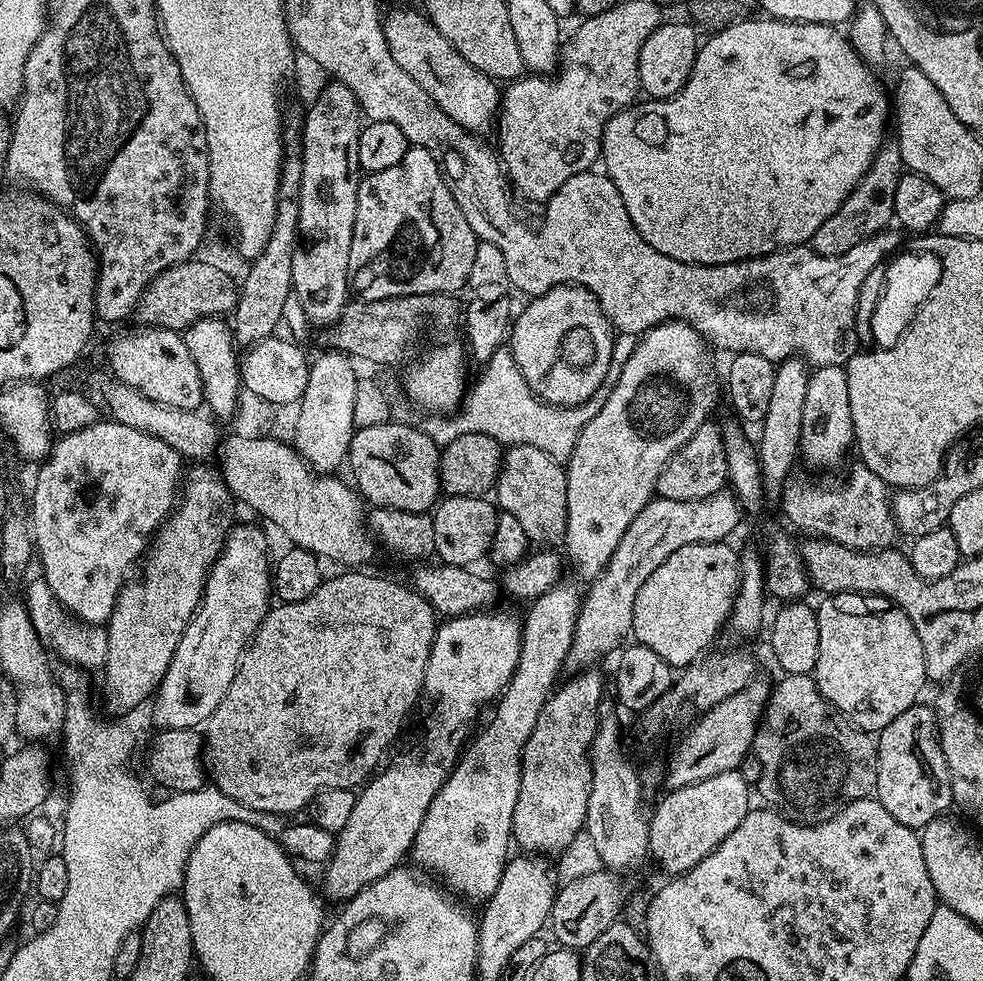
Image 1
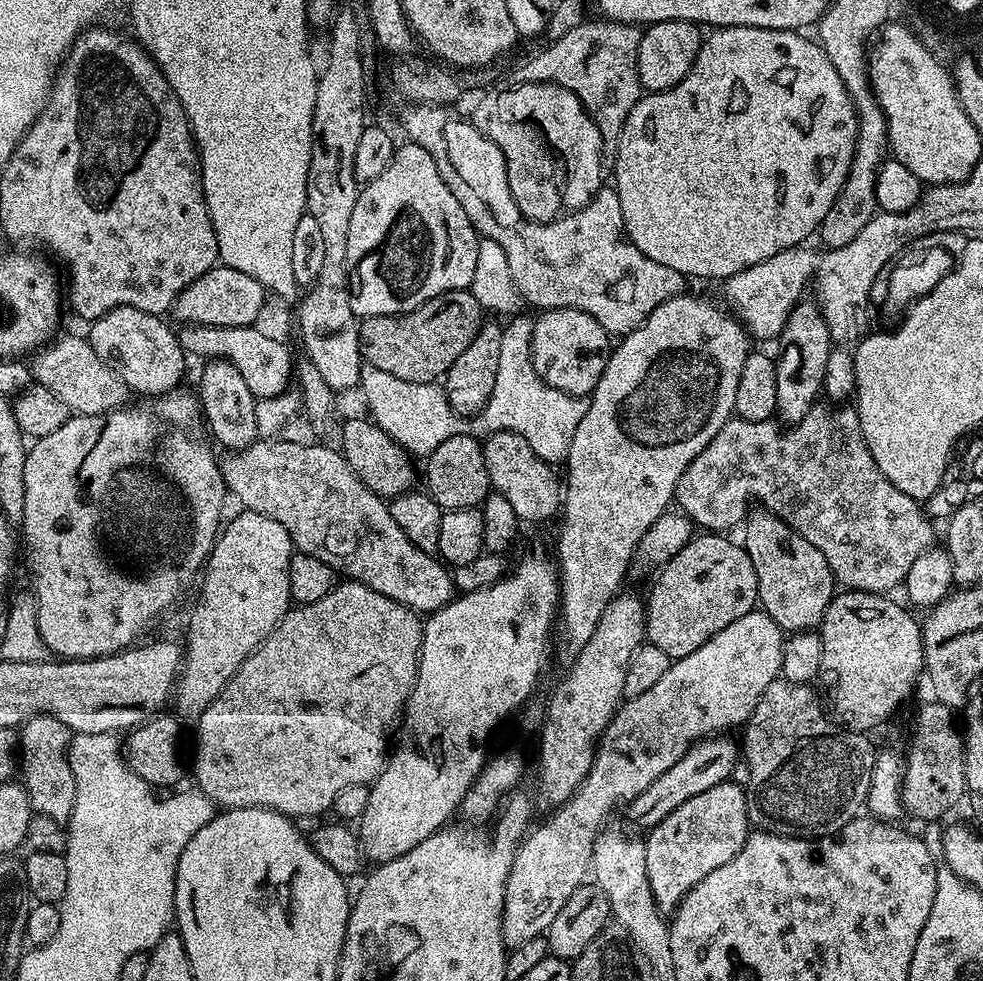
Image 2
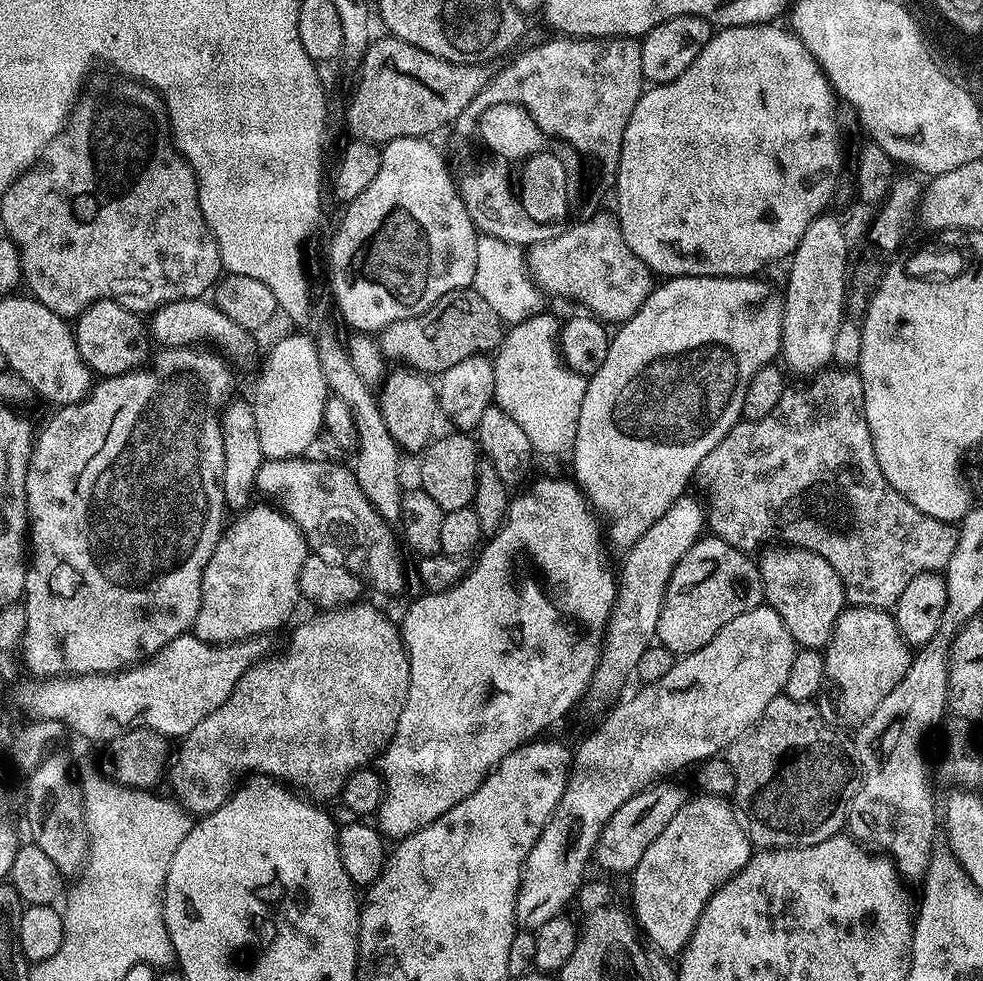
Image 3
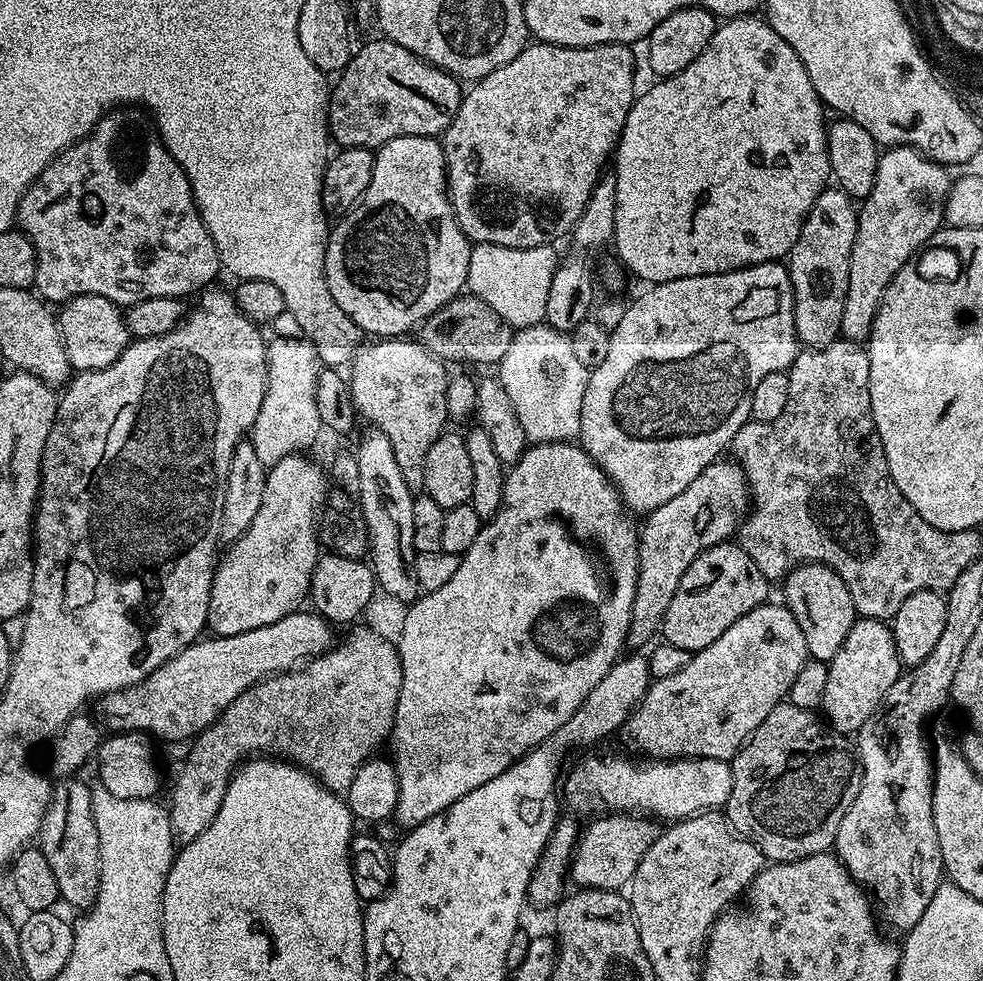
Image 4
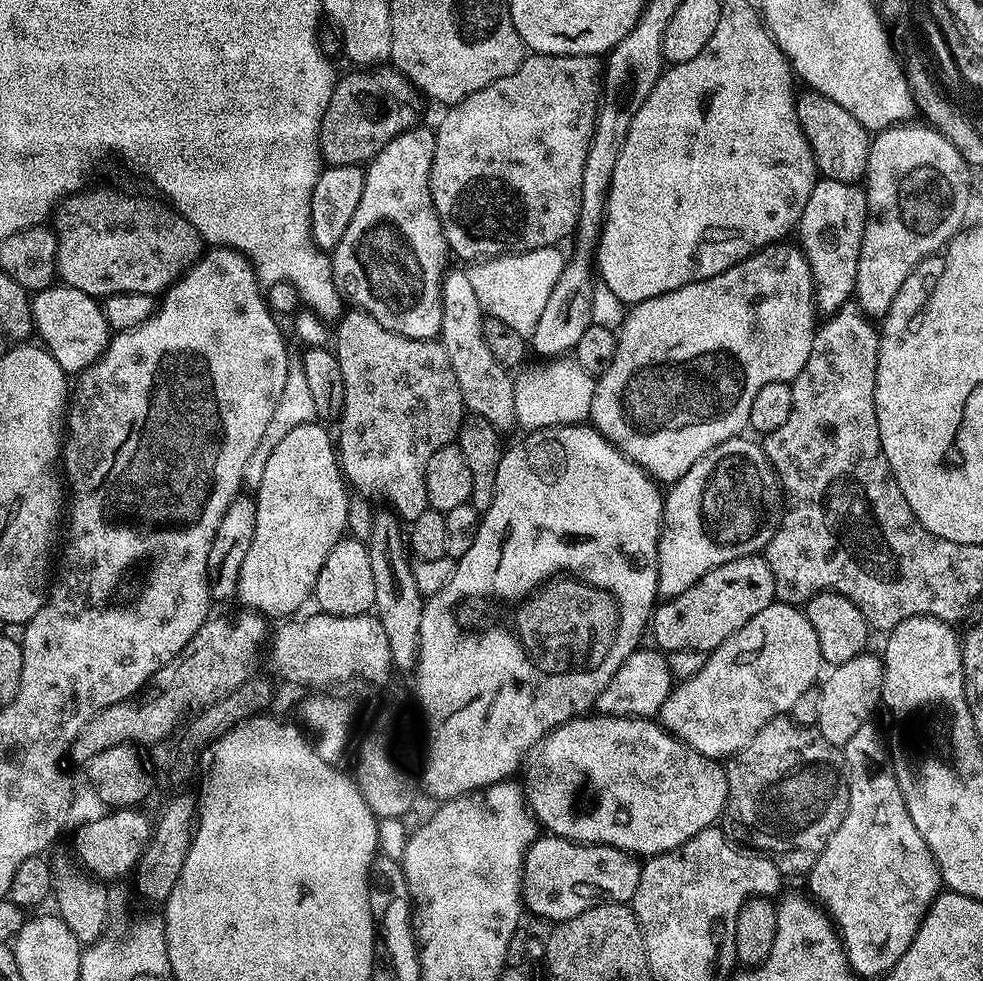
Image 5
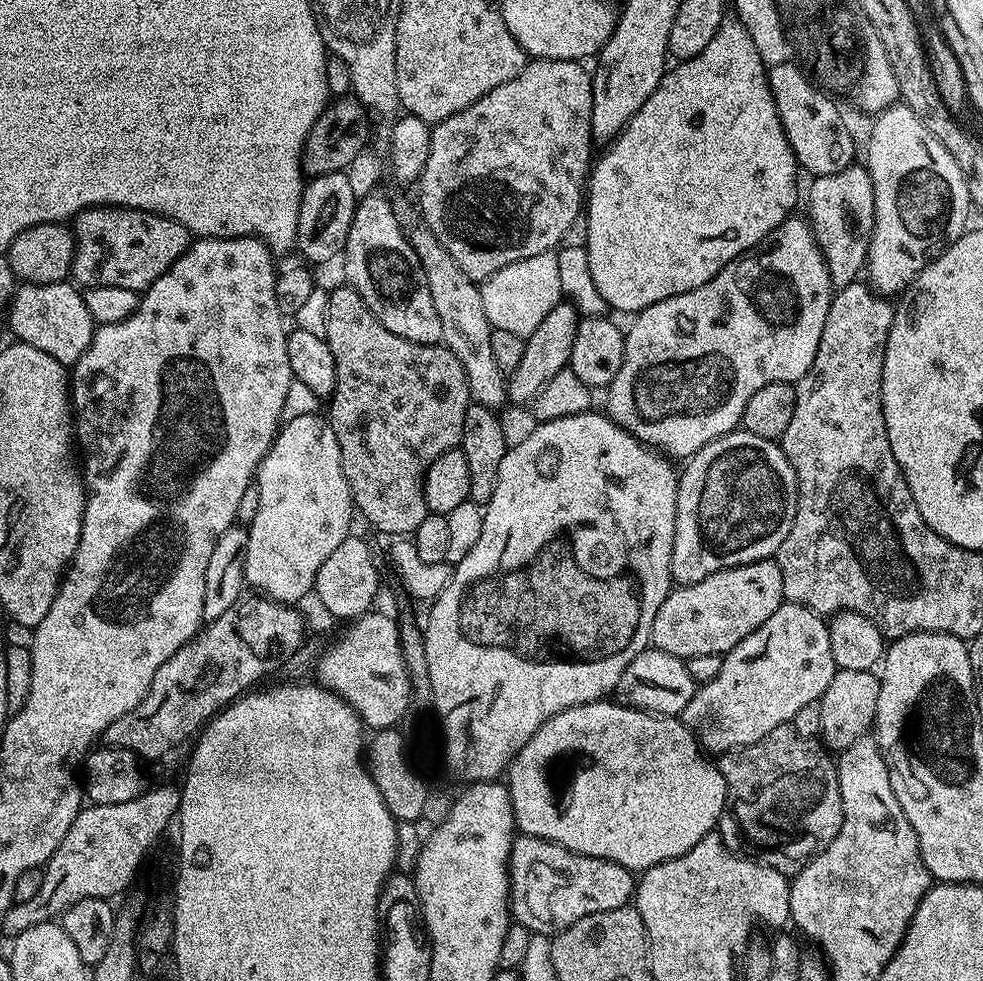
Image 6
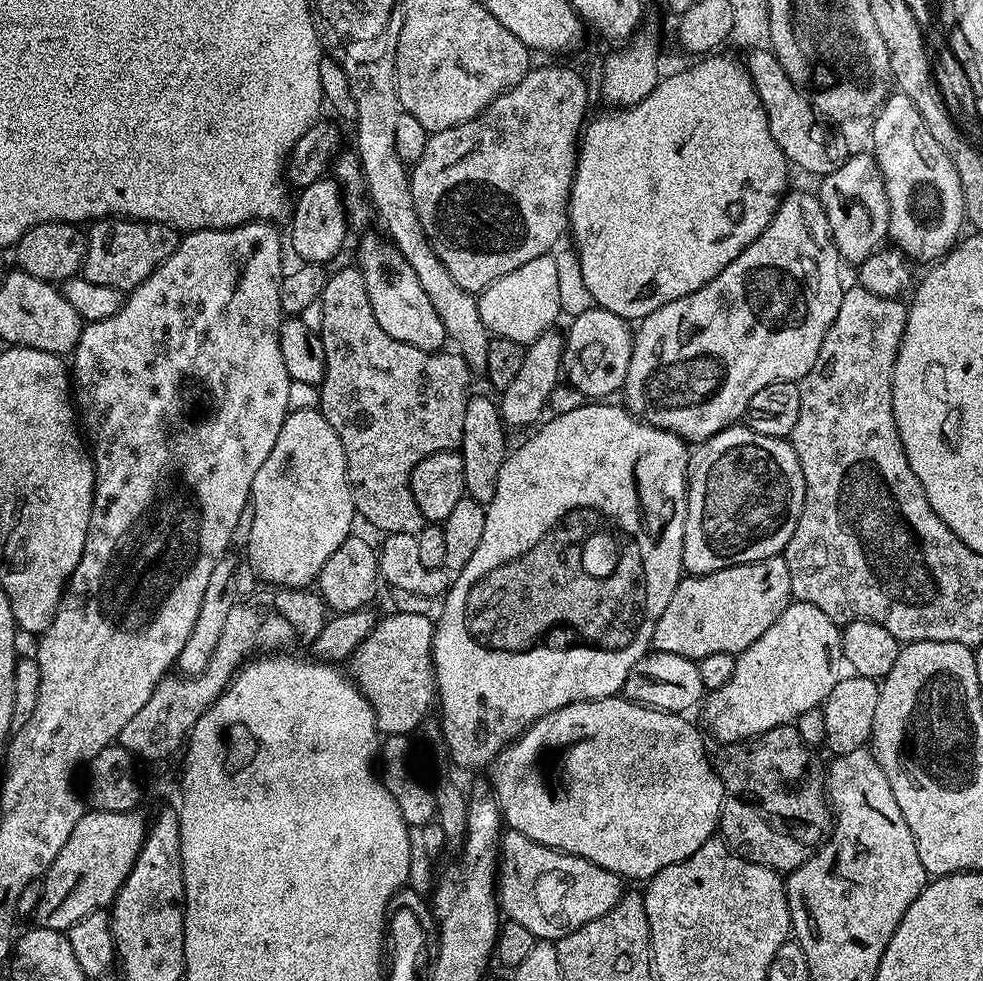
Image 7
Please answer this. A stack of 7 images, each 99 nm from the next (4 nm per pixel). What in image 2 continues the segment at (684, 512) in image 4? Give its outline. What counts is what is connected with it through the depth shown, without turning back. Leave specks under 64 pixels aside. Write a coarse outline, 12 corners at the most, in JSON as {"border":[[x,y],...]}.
{"border":[[621,591],[552,692],[540,800],[565,804],[625,699],[644,606]]}

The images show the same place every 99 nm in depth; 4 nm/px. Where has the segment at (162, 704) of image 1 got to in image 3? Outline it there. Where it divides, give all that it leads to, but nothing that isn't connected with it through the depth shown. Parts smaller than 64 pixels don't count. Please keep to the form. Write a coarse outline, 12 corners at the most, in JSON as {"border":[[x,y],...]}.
{"border":[[249,507],[221,532],[194,625],[263,637],[301,603],[296,523]]}

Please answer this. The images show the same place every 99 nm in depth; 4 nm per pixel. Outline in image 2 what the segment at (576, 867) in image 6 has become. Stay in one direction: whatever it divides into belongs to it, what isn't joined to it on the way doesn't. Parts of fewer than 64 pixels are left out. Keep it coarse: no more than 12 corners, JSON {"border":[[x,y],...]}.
{"border":[[728,738],[698,740],[627,805],[650,830],[694,794],[725,783]]}

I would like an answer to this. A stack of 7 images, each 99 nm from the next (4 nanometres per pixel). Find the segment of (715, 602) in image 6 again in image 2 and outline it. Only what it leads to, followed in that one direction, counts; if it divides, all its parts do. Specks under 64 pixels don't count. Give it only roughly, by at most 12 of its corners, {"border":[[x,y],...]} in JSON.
{"border":[[693,535],[646,595],[673,660],[757,607],[750,554]]}

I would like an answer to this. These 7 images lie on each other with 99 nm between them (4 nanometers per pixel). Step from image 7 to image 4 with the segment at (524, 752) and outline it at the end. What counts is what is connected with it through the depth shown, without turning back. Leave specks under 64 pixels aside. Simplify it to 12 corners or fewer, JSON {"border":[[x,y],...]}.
{"border":[[588,756],[562,796],[660,822],[720,810],[729,761]]}

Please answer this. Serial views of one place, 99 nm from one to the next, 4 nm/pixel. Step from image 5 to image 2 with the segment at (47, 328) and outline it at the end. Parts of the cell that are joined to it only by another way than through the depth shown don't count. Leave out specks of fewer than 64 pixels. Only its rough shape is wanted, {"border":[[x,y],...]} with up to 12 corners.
{"border":[[112,308],[86,337],[133,393],[181,387],[186,353],[160,316]]}

